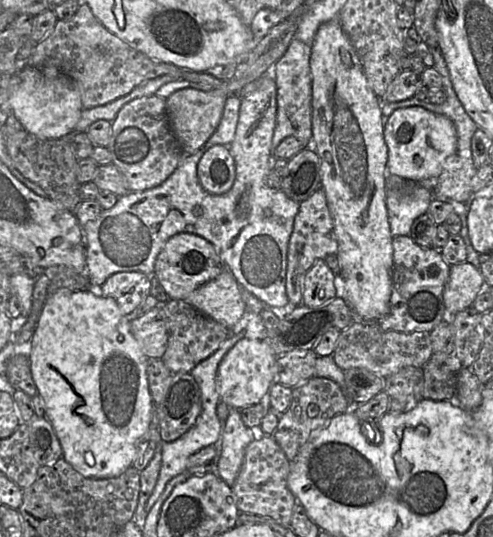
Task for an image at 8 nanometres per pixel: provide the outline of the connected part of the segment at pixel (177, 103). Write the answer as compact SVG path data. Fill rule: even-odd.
M194 88L177 90L166 99L167 116L171 130L185 154L196 153L216 130L221 120L228 95L213 89L208 92Z

